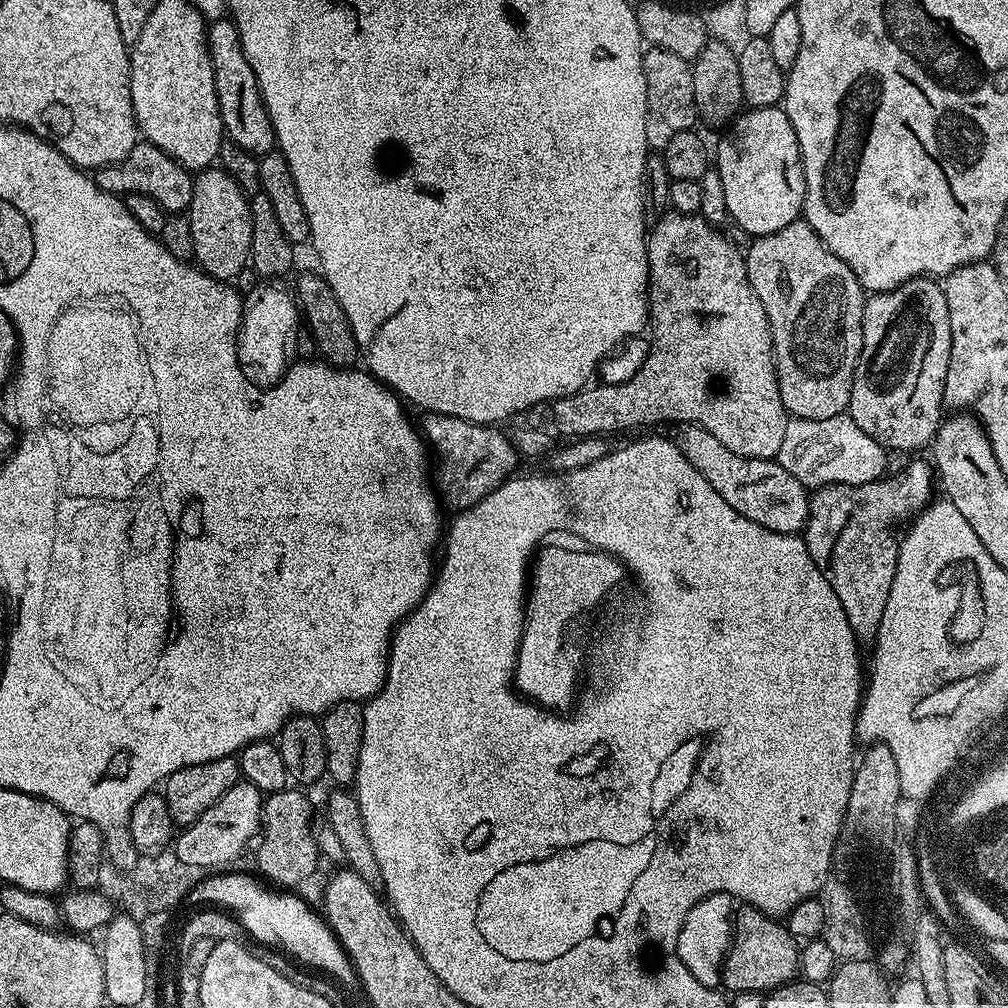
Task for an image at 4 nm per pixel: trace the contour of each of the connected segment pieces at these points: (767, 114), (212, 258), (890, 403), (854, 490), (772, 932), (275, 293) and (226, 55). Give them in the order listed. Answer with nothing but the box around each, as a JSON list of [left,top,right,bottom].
[[714,107,804,238],[186,166,252,281],[848,276,952,454],[802,458,934,645],[722,903,801,994],[236,286,302,388],[208,18,277,158]]

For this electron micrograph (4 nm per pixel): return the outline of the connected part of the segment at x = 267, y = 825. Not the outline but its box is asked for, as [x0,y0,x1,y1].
[255,786,322,886]

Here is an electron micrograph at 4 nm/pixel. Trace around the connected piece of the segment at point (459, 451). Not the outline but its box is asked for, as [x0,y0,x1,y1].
[418,413,520,512]

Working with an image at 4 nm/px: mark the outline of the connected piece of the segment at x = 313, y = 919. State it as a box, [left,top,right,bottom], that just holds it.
[190,870,356,981]

